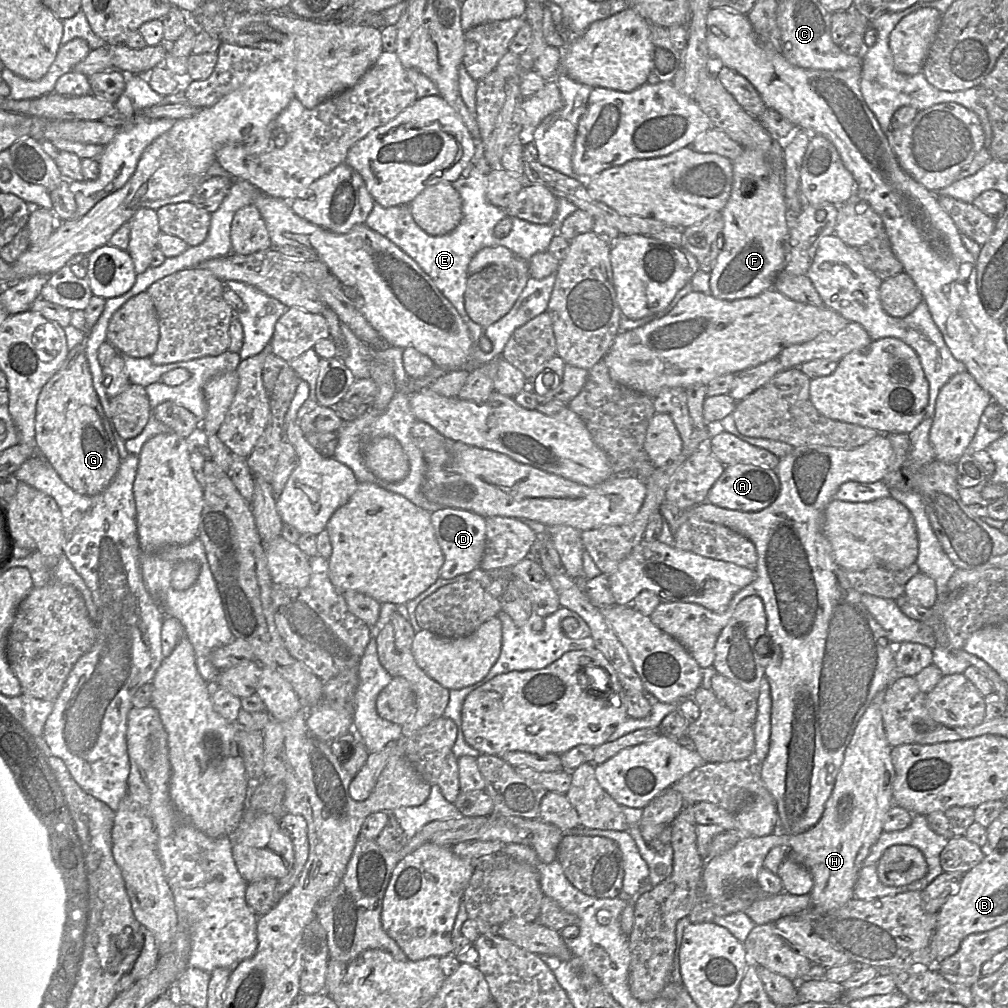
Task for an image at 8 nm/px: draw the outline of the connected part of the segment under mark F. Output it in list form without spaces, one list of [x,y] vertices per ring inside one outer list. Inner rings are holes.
[[[743,148],[738,156],[730,197],[722,209],[724,221],[722,248],[710,272],[710,294],[718,299],[737,300],[754,297],[771,289],[777,275],[785,266],[785,241],[789,234],[787,203],[784,181],[776,174],[763,154],[757,150]]]

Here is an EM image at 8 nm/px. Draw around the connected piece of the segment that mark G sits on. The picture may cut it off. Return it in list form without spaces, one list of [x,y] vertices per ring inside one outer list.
[[[87,336],[69,350],[62,366],[41,389],[36,404],[35,444],[63,482],[79,494],[94,496],[110,484],[121,460],[93,387],[86,345]]]

